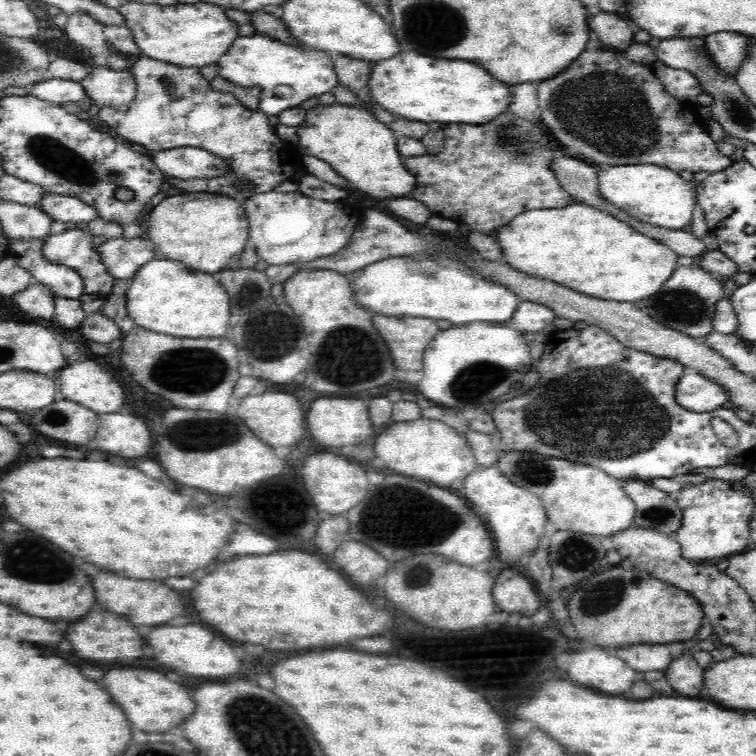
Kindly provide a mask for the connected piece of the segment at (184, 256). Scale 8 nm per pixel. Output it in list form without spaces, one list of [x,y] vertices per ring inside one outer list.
[[[178,194],[166,200],[161,199],[158,206],[153,208],[152,216],[149,216],[147,237],[152,241],[158,258],[178,260],[194,270],[216,276],[223,270],[240,268],[240,256],[249,241],[249,222],[242,208],[239,202],[218,194]]]

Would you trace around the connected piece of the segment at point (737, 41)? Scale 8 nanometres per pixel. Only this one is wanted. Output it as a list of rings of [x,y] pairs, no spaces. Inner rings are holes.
[[[722,31],[708,35],[707,38],[710,38],[708,47],[716,55],[720,66],[724,66],[724,69],[730,69],[735,74],[735,68],[739,63],[743,49],[744,35]]]

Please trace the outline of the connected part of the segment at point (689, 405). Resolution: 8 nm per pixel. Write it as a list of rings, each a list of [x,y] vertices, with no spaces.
[[[687,367],[676,384],[676,400],[691,412],[706,413],[730,405],[732,392],[724,383]]]

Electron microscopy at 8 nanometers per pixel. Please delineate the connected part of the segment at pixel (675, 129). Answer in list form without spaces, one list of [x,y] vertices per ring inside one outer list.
[[[603,47],[586,50],[576,60],[572,70],[566,70],[562,76],[538,86],[537,103],[541,124],[549,130],[560,149],[567,156],[586,161],[597,168],[647,163],[677,174],[706,172],[710,176],[733,166],[732,158],[722,154],[720,146],[712,140],[697,105],[672,96],[653,69],[630,62],[623,52]]]

